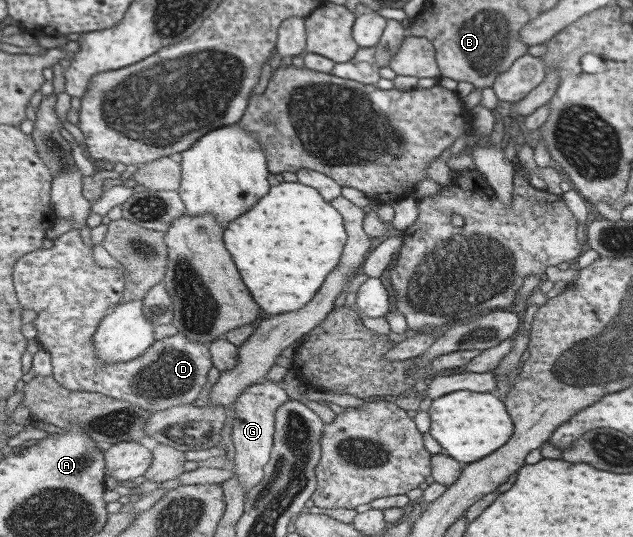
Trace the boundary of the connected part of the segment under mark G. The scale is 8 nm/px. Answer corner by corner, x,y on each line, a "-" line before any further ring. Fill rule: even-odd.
263,378
243,391
232,404
234,419
230,439
234,446
234,458
229,467
232,469
234,480
246,491
261,482
265,464
269,462
269,456
272,454
274,415
277,408
287,400
288,396
280,383

